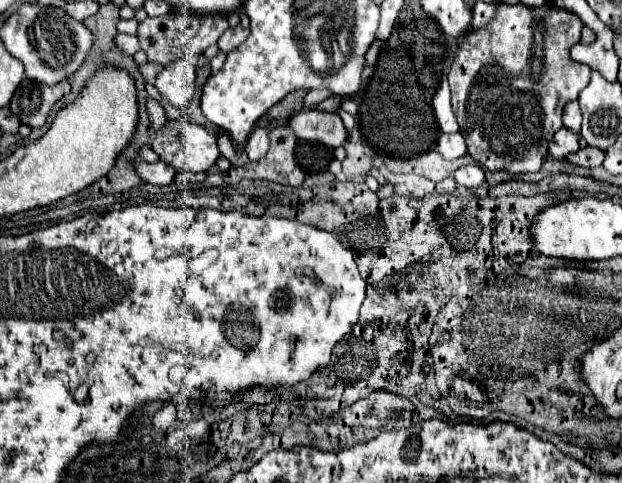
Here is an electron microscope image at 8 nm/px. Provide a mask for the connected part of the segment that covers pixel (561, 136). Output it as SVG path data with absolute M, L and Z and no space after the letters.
M561 128L549 144L549 156L555 160L563 160L567 154L577 150L579 150L579 134L569 132L569 128Z

